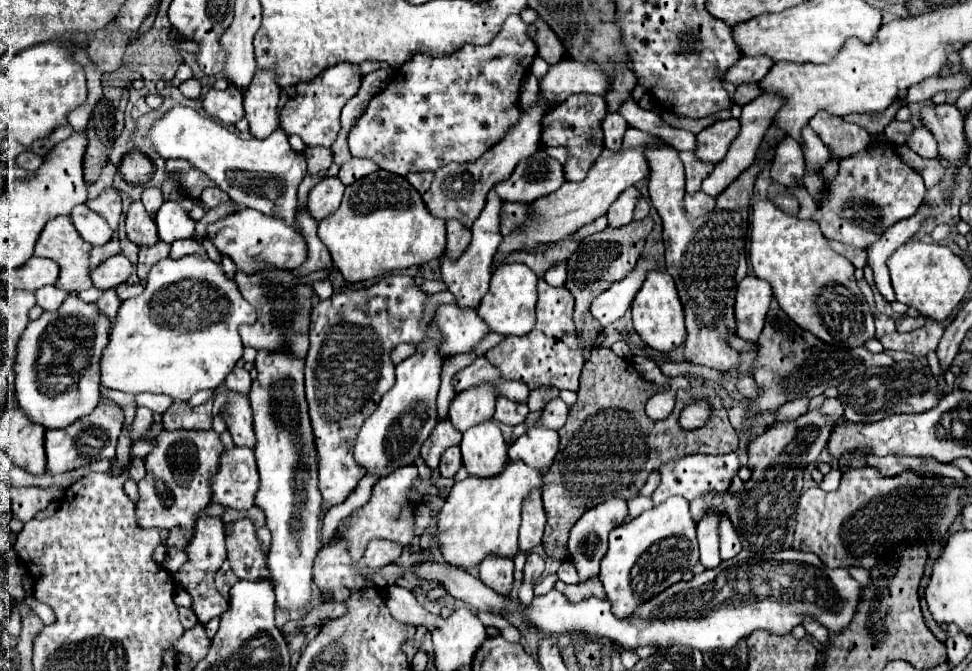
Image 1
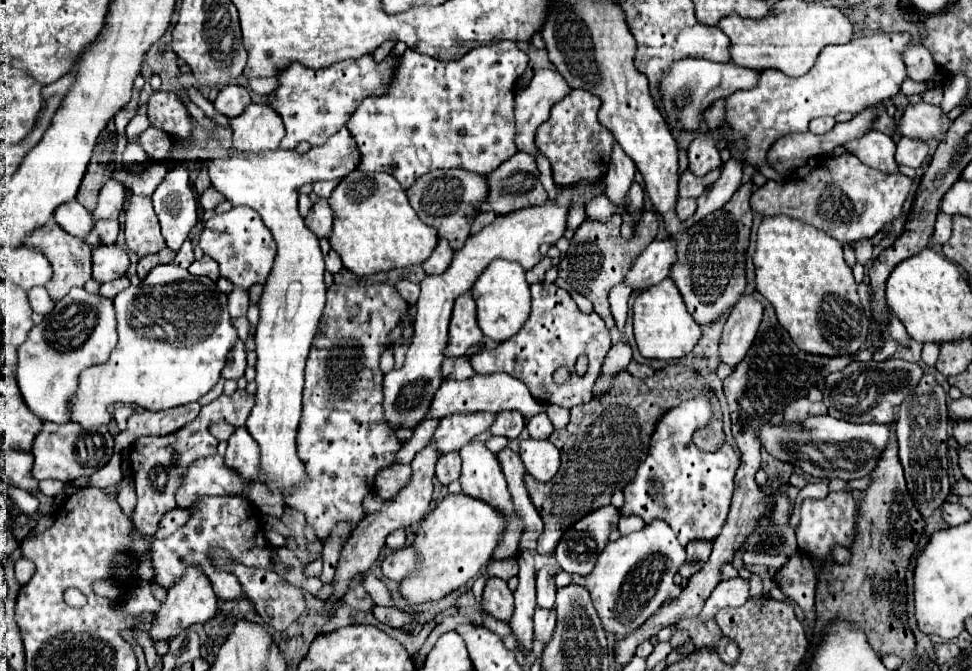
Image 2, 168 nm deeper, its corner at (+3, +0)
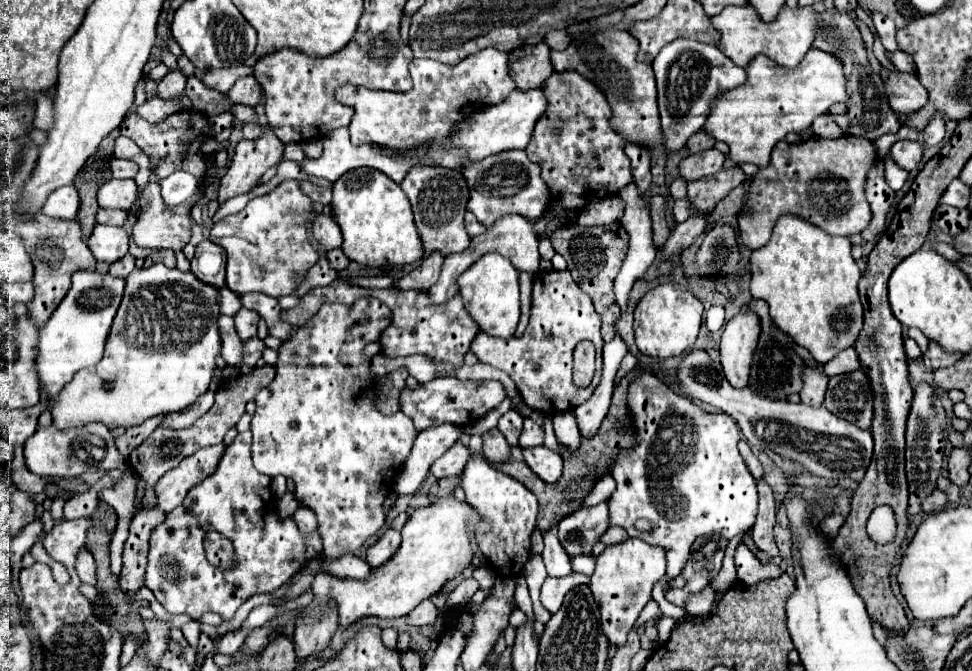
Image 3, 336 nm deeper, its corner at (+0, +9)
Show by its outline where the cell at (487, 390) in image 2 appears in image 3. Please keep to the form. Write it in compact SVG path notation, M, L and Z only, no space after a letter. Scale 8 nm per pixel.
M438 377L424 385L420 385L414 391L404 391L400 395L400 411L408 415L414 421L414 427L418 431L424 431L434 425L442 423L454 423L454 425L468 425L470 421L476 421L484 417L490 409L498 407L506 399L506 389L500 385L500 381L460 381L454 377Z

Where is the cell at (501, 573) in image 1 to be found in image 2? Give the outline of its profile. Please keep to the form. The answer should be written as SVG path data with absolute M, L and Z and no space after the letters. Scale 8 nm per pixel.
M499 578L487 580L481 608L483 608L483 612L487 612L493 618L509 622L509 618L513 614L513 594L507 588L505 580L499 580Z

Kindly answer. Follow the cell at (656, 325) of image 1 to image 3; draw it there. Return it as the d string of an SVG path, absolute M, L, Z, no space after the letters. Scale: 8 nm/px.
M676 281L658 283L654 289L644 293L634 311L634 333L638 349L644 355L658 359L674 357L692 349L702 325L702 313L704 307L700 299L694 297L688 289L684 289L680 283Z

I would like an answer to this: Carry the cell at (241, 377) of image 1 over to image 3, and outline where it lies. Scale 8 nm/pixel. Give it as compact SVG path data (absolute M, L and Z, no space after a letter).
M222 315L218 321L220 327L220 335L222 335L222 359L226 361L226 365L240 365L242 357L244 357L244 343L240 341L236 329L234 329L234 321L232 317Z

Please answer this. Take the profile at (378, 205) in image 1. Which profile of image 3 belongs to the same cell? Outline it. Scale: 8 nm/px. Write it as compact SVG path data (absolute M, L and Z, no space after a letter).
M352 169L344 173L332 187L332 215L344 235L342 251L360 265L408 265L424 257L424 245L408 197L398 183L384 177L378 169Z

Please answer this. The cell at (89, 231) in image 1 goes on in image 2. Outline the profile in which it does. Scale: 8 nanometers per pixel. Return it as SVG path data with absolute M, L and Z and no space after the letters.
M77 200L61 204L55 210L53 218L65 232L77 238L85 238L85 234L89 234L89 230L93 228L93 216Z

